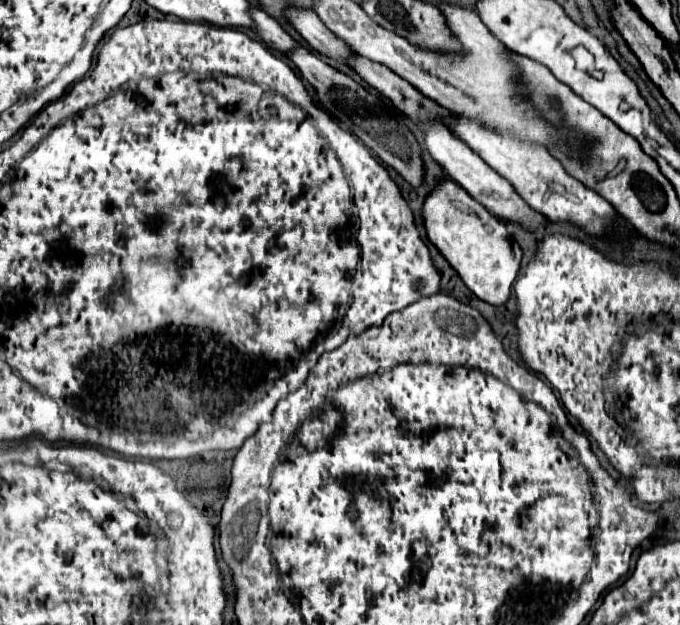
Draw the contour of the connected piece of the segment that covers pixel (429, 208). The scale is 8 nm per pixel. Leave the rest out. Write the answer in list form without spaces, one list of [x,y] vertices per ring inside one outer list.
[[[443,181],[427,197],[423,205],[425,229],[431,243],[445,255],[451,267],[459,273],[463,283],[481,299],[495,307],[505,305],[511,297],[511,283],[515,281],[523,251],[507,233],[505,223],[491,215],[467,191],[453,181]]]

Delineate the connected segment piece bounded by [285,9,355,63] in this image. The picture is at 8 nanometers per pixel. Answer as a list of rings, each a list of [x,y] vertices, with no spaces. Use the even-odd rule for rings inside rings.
[[[287,9],[287,19],[293,23],[293,27],[303,35],[303,39],[315,49],[317,53],[331,57],[335,61],[345,61],[349,55],[355,55],[355,51],[333,31],[329,31],[323,21],[309,9]]]

